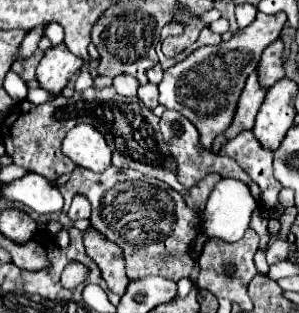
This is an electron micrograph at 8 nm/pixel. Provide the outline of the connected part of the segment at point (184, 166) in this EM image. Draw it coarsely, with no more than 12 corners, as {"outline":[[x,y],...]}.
{"outline":[[165,110],[161,132],[187,188],[209,172],[249,176],[235,160],[205,152],[197,128]]}

